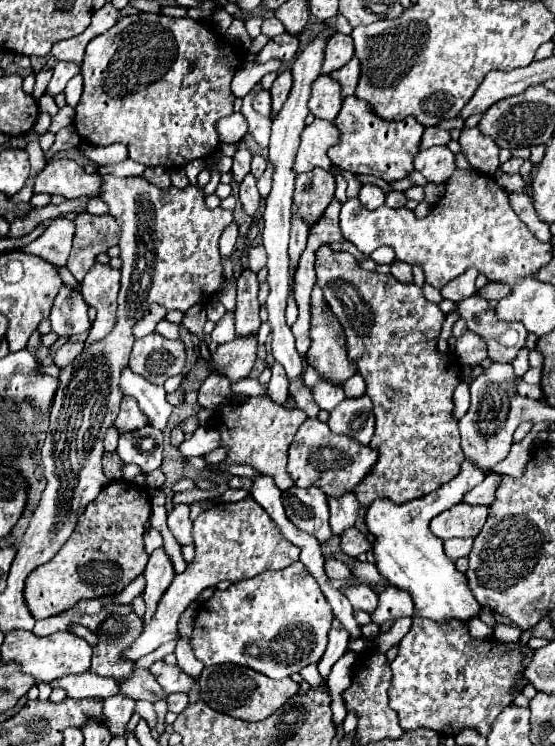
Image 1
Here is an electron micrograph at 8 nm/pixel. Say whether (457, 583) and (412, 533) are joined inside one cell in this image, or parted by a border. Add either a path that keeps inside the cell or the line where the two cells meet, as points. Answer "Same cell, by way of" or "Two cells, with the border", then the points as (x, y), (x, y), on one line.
Same cell, by way of (437, 560)

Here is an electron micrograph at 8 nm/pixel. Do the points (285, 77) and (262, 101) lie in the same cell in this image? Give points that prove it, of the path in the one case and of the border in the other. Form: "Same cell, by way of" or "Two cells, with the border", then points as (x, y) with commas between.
Two cells, with the border (270, 90), (272, 108), (270, 120)

